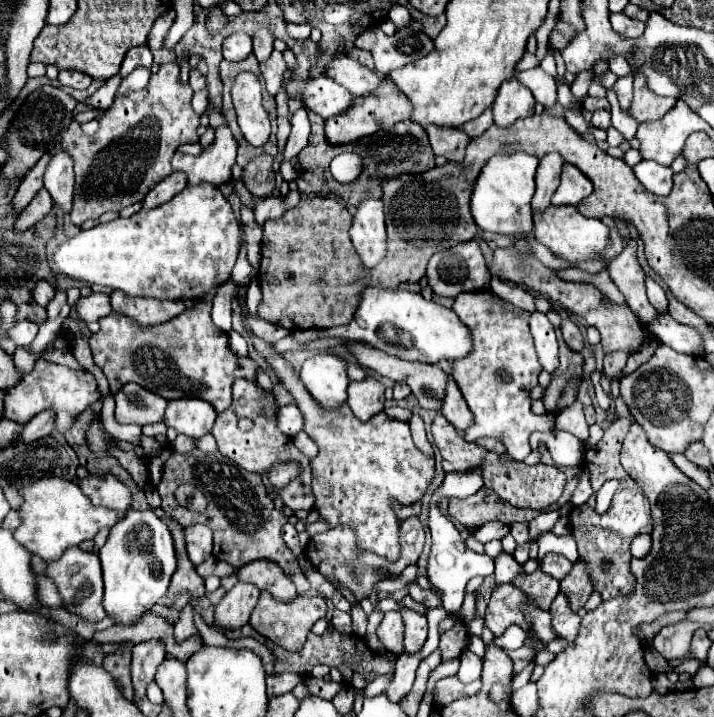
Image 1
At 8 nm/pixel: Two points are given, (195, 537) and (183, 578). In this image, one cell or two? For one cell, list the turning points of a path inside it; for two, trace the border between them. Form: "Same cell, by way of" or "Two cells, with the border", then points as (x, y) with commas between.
Two cells, with the border (184, 527), (183, 533), (185, 538), (186, 552), (188, 558), (190, 559), (190, 562), (192, 562), (192, 564), (194, 564), (194, 566), (196, 567)

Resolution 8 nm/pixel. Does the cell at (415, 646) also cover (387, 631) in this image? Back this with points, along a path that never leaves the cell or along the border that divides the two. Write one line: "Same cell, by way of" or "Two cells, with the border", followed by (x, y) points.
Two cells, with the border (399, 611), (402, 613), (403, 623), (405, 624), (405, 632), (403, 633), (404, 653)

